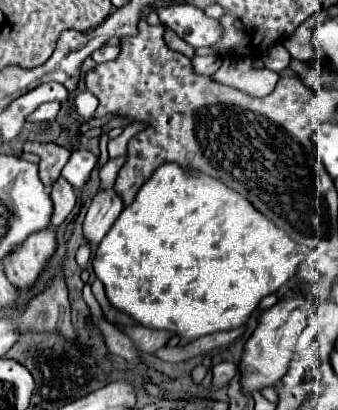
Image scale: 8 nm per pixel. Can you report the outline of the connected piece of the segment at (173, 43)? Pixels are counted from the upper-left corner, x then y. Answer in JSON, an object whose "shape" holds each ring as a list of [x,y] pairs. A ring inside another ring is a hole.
{"shape":[[[166,29],[164,40],[169,49],[179,51],[179,53],[183,53],[183,55],[185,55],[185,57],[189,57],[189,59],[195,55],[195,49],[193,49],[189,43],[185,43],[181,37],[177,36],[176,33],[170,29]]]}

